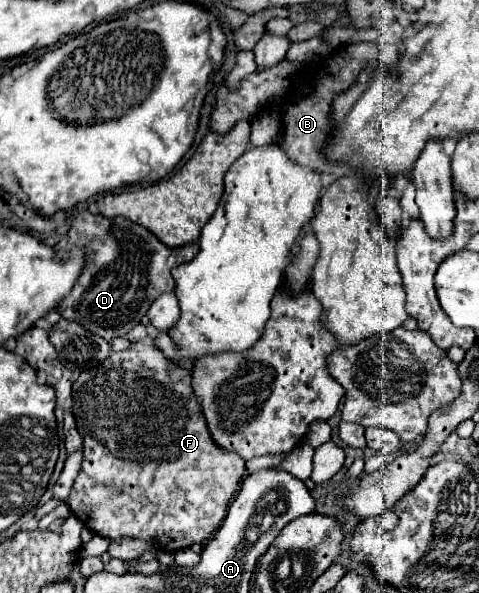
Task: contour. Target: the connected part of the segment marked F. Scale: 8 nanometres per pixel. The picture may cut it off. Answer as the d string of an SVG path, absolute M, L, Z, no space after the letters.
M133 343L127 351L113 353L109 361L77 377L71 411L83 437L85 459L67 505L87 529L105 539L153 539L159 549L173 553L193 543L207 545L213 539L245 475L245 461L215 445L191 387L189 369L169 361L155 343Z

